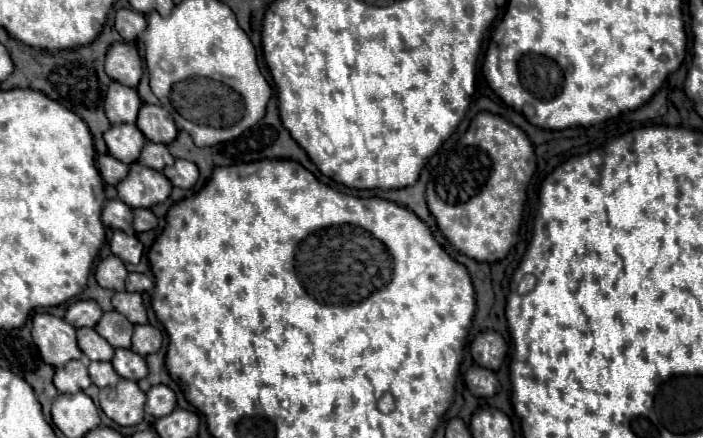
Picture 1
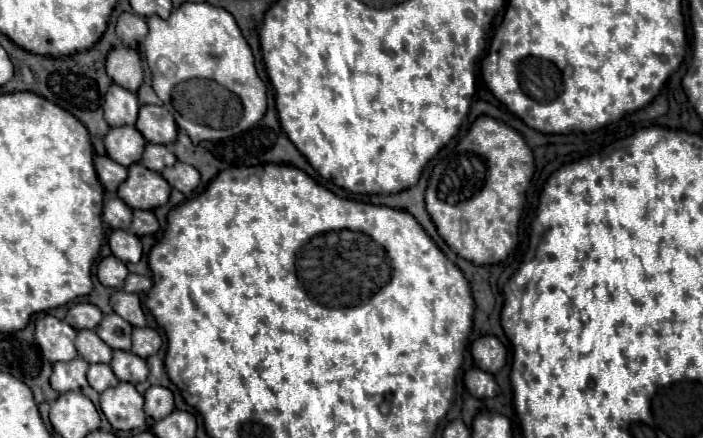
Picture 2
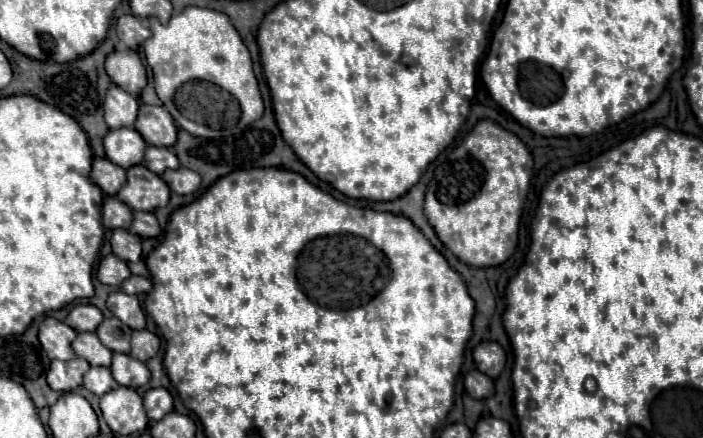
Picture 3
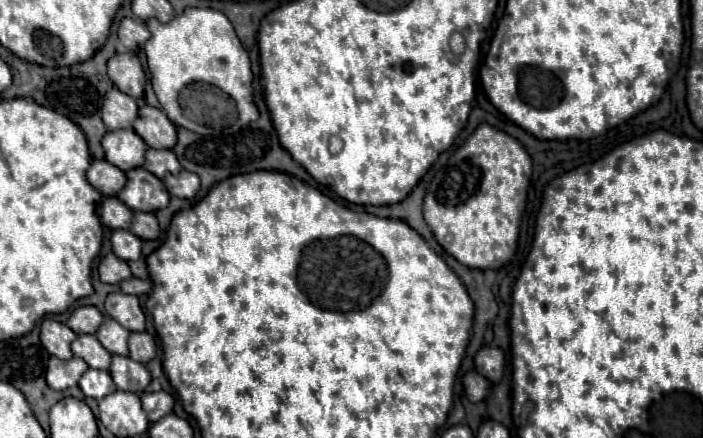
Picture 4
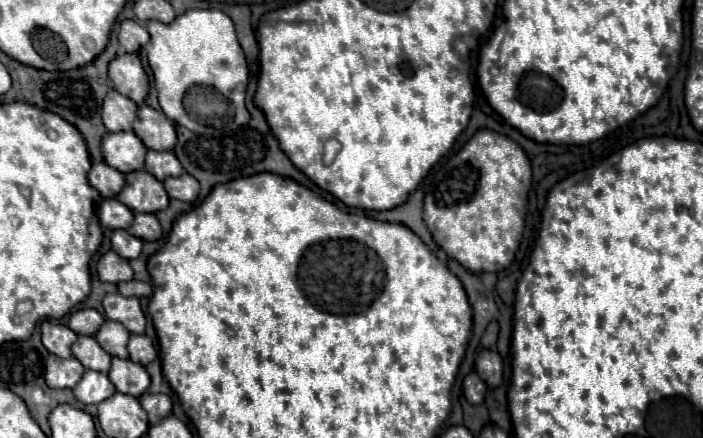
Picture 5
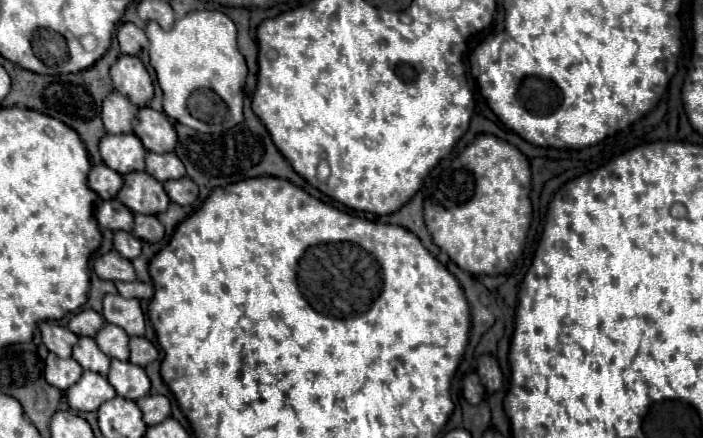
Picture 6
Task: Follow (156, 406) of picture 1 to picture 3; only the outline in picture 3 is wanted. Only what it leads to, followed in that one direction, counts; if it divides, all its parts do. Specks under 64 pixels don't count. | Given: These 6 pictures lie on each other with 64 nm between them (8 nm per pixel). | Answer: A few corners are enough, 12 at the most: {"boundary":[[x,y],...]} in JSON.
{"boundary":[[150,388],[144,408],[150,420],[172,412],[172,394],[166,388]]}

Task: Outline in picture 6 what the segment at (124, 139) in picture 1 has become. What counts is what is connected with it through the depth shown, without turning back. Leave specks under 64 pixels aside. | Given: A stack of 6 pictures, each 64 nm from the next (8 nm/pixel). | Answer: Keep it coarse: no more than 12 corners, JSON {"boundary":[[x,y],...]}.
{"boundary":[[106,134],[100,154],[118,174],[144,170],[146,148],[136,134]]}

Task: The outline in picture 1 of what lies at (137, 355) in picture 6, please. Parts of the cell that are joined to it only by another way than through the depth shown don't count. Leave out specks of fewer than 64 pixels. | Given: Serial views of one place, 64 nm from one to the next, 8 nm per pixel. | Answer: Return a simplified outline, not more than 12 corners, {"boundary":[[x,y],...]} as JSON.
{"boundary":[[136,324],[132,350],[148,356],[162,346],[162,332],[150,324]]}

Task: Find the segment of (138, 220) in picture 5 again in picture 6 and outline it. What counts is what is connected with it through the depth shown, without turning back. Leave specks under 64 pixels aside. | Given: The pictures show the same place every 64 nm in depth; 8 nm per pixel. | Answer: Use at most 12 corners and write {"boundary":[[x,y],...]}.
{"boundary":[[136,216],[132,234],[144,242],[160,242],[164,226],[156,216]]}

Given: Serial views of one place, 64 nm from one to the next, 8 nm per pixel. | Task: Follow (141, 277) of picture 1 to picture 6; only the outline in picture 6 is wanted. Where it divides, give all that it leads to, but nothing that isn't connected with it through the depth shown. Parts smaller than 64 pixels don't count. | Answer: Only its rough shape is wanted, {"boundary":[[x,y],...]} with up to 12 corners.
{"boundary":[[140,280],[116,282],[124,298],[152,298],[154,288]]}

